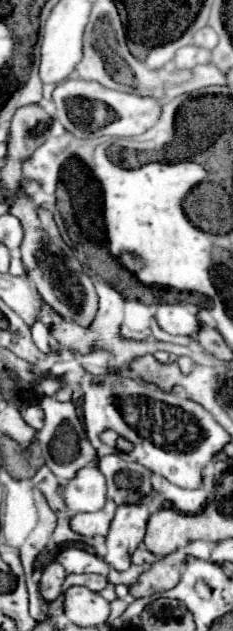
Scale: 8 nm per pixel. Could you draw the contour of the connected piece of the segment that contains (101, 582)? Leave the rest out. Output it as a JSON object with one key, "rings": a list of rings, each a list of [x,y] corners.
{"rings":[[[69,574],[63,582],[63,592],[71,586],[87,586],[93,592],[101,592],[107,586],[107,578],[99,574]]]}

